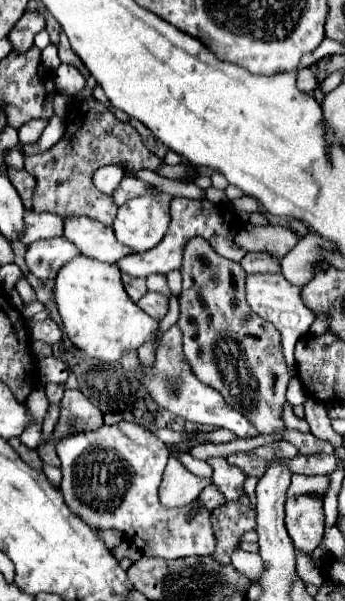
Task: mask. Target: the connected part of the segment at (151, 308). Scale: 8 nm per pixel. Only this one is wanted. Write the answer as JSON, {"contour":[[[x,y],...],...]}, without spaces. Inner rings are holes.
{"contour":[[[147,292],[145,298],[141,298],[141,302],[137,302],[137,304],[141,304],[141,308],[155,320],[163,320],[169,310],[167,296],[157,294],[157,292]]]}

